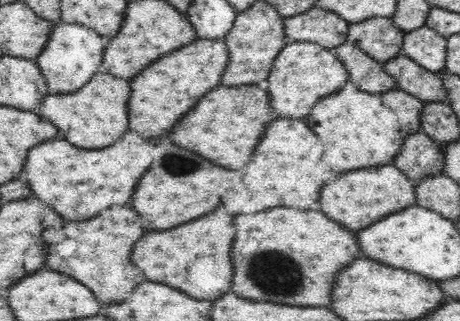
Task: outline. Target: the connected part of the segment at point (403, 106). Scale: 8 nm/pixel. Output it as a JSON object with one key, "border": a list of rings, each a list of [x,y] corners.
{"border":[[[398,89],[379,94],[379,98],[397,116],[398,125],[400,125],[399,128],[403,136],[407,137],[421,131],[420,116],[423,101],[414,97],[413,94]]]}

